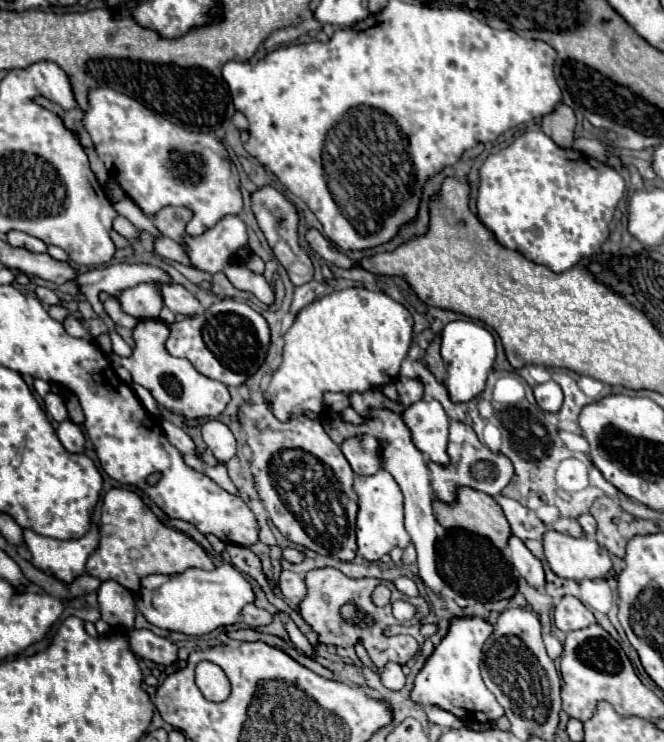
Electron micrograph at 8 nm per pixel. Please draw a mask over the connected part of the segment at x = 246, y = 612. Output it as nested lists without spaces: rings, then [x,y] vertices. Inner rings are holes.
[[[249,603],[249,605],[245,605],[243,611],[241,611],[241,619],[243,619],[245,623],[249,623],[251,627],[259,627],[259,625],[267,625],[267,623],[271,621],[271,613],[265,611],[265,609],[255,607],[253,603]]]

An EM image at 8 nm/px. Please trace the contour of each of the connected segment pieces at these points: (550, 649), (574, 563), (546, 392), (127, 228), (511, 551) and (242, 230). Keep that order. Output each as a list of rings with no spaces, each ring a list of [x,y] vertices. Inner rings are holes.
[[[549,633],[549,635],[547,635],[547,653],[551,655],[551,659],[557,659],[557,657],[561,655],[561,651],[563,651],[561,641],[559,641],[553,633]]]
[[[549,529],[543,535],[543,551],[551,571],[565,579],[605,577],[611,569],[609,553],[585,537],[575,539]]]
[[[547,381],[547,383],[537,385],[533,389],[533,393],[535,393],[537,405],[549,413],[557,413],[563,405],[563,391],[555,381]]]
[[[117,217],[115,221],[113,221],[113,229],[117,231],[117,233],[121,233],[123,237],[127,237],[127,239],[135,239],[135,235],[137,235],[137,229],[129,223],[129,219],[125,219],[125,217]]]
[[[515,535],[509,539],[509,545],[503,554],[516,578],[525,579],[533,589],[545,587],[547,581],[545,581],[545,571],[541,561]]]
[[[237,215],[223,217],[213,229],[203,235],[183,235],[185,253],[193,267],[207,271],[211,275],[223,271],[231,255],[247,245],[247,227]]]

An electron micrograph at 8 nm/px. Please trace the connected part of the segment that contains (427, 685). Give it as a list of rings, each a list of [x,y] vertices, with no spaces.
[[[473,615],[473,617],[453,617],[447,627],[447,635],[427,657],[425,665],[419,669],[415,677],[415,685],[409,693],[409,699],[423,707],[441,707],[465,723],[493,723],[503,717],[503,709],[493,697],[493,693],[485,687],[481,679],[481,649],[487,637],[495,631],[495,627]]]

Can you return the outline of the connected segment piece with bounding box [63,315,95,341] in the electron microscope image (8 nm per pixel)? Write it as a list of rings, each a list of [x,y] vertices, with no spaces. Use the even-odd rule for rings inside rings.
[[[67,315],[65,317],[65,321],[63,321],[63,327],[65,327],[65,331],[69,333],[69,335],[73,335],[73,337],[81,337],[81,339],[93,339],[95,341],[95,337],[83,327],[83,323],[79,321],[79,319],[75,319],[73,315]]]

